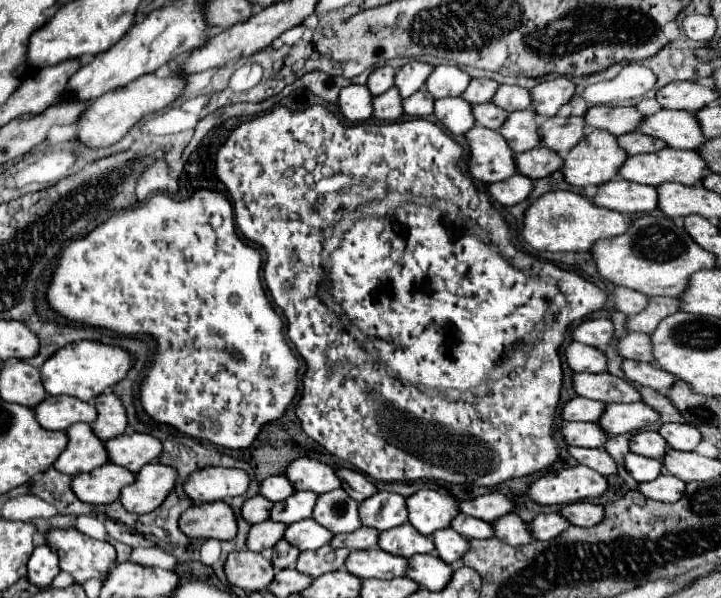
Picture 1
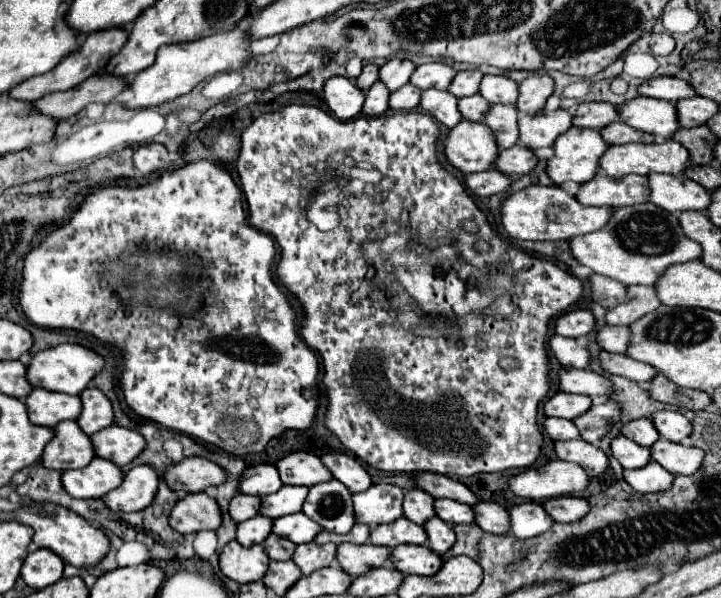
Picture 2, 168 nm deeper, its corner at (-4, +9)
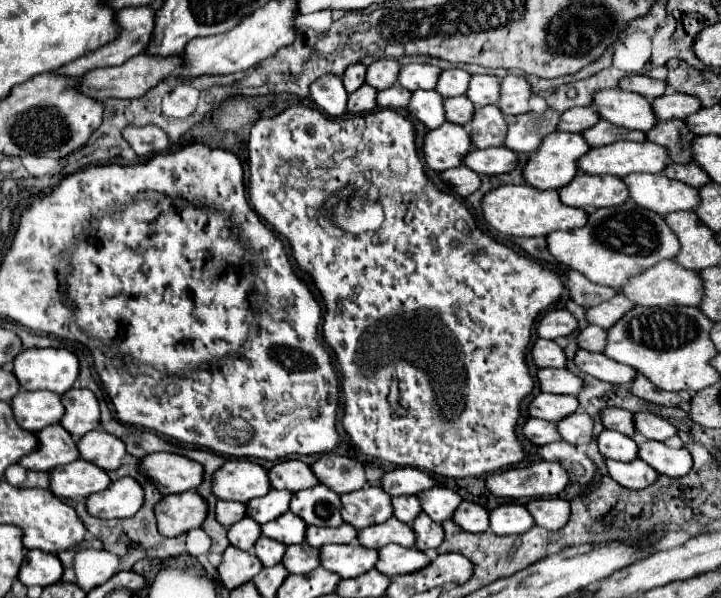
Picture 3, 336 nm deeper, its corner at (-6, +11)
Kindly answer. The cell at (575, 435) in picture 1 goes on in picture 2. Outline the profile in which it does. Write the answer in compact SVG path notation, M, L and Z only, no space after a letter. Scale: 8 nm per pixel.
M547 418L545 420L545 430L553 440L573 440L579 438L577 426L571 420L565 418Z

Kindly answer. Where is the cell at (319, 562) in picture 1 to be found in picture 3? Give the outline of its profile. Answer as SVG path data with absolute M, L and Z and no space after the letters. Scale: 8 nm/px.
M305 542L293 544L287 546L287 552L281 562L289 570L289 574L307 574L319 566L319 550L311 548Z

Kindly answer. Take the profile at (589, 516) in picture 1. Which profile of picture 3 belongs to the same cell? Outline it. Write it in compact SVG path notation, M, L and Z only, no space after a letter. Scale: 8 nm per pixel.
M535 498L525 504L537 526L559 530L569 520L569 502L563 498Z

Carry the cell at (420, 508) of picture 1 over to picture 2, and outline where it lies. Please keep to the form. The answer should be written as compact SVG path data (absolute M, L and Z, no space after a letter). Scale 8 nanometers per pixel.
M411 488L405 492L403 502L403 514L415 524L425 524L425 518L433 518L433 502L435 498L431 494L425 494L421 488Z

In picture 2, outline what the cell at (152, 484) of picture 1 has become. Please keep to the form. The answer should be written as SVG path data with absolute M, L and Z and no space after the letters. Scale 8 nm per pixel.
M141 464L137 468L131 468L125 474L125 482L121 486L117 486L115 490L111 490L109 494L105 494L103 500L115 512L143 510L157 496L159 482L161 482L161 478L159 478L155 466Z

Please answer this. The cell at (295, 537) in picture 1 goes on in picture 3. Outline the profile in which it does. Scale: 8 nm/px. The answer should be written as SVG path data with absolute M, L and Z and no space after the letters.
M285 512L283 516L263 524L261 534L289 546L289 544L301 544L305 540L305 528L307 524L299 516L295 516L293 512Z

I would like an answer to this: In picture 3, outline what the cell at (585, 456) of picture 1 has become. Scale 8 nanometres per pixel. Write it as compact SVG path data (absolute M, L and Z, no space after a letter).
M563 440L551 442L547 446L539 446L537 456L541 460L547 460L547 462L559 462L565 468L569 468L573 464L579 464L583 468L583 474L571 474L571 480L579 482L579 484L589 484L595 476L595 470L597 470L595 464L583 452L577 452L575 446L563 442Z

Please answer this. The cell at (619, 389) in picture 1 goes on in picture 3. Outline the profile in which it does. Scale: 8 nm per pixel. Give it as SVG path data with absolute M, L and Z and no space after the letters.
M543 368L537 372L537 380L539 380L539 388L541 392L551 392L551 394L571 394L575 396L583 382L581 378L577 378L575 374L571 374L569 370L557 370L557 368Z

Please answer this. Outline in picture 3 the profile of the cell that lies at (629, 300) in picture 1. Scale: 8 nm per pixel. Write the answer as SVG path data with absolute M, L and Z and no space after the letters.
M569 270L569 274L567 274L567 288L569 288L569 298L583 308L596 306L617 294L615 288L593 284L583 274L579 274L575 270Z

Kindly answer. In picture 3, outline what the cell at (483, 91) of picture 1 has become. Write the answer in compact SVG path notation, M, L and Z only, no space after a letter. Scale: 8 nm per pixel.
M453 68L453 70L445 70L439 74L435 92L439 92L443 98L451 98L451 96L461 96L467 92L467 84L469 84L469 74L465 70Z

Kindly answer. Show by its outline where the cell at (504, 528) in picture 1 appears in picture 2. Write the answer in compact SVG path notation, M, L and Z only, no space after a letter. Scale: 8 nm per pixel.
M479 502L473 506L475 522L491 534L509 534L509 512L495 502Z

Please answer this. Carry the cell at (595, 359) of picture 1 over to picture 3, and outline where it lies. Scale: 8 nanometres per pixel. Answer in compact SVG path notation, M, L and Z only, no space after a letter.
M537 338L531 348L531 358L537 368L565 368L563 348L557 346L553 340Z

